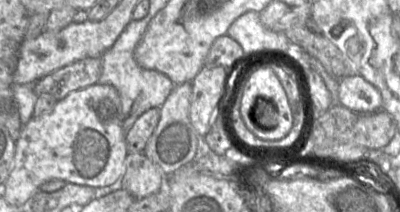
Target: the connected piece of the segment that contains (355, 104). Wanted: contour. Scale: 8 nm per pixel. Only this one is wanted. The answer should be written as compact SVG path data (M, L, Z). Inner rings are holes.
M360 74L339 81L339 101L356 113L374 113L382 110L380 91Z

